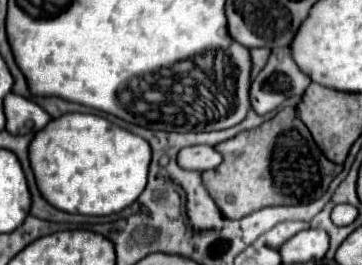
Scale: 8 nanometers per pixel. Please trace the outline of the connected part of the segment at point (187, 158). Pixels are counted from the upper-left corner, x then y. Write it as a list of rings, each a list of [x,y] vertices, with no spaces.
[[[207,144],[187,146],[177,156],[177,162],[179,162],[181,168],[199,170],[199,172],[217,168],[221,164],[221,160],[223,160],[223,156],[213,146],[207,146]]]

